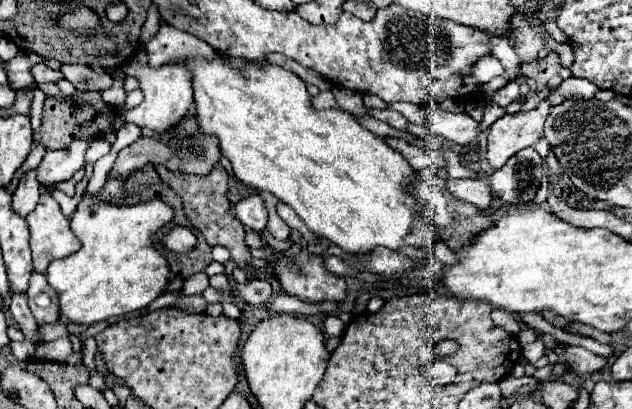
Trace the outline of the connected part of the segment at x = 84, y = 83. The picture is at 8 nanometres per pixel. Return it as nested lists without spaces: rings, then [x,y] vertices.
[[[60,65],[60,71],[76,89],[102,91],[112,85],[112,77],[108,73],[86,65]]]

